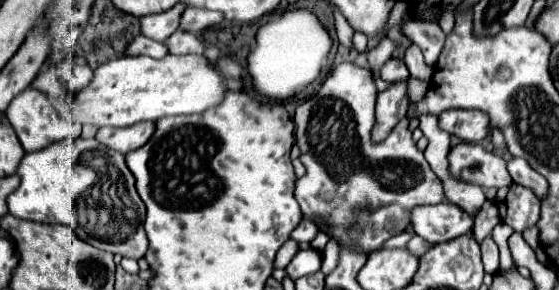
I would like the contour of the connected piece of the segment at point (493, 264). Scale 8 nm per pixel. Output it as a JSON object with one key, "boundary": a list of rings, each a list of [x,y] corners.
{"boundary":[[[487,235],[481,241],[481,255],[483,255],[483,265],[487,273],[497,273],[499,271],[499,249],[495,245],[495,241],[491,239],[491,235]]]}

